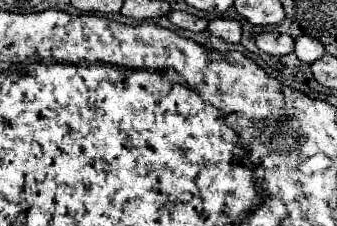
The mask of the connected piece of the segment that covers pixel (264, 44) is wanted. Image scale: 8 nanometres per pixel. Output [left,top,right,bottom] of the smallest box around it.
[257,31,293,55]

